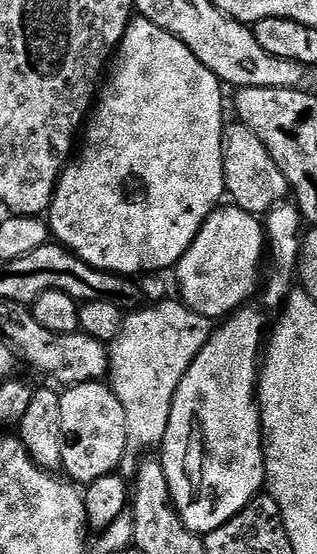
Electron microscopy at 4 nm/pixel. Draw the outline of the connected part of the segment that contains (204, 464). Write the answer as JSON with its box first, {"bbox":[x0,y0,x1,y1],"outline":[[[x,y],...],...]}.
{"bbox":[160,306,268,537],"outline":[[[250,306],[239,307],[233,315],[221,320],[211,330],[210,340],[206,342],[204,349],[200,349],[196,361],[192,363],[188,373],[184,373],[184,381],[180,381],[176,389],[176,397],[172,401],[172,417],[168,417],[168,433],[164,433],[164,441],[160,444],[160,452],[162,451],[160,462],[168,477],[168,489],[172,493],[174,508],[188,530],[199,537],[211,535],[213,531],[220,529],[220,525],[232,521],[232,517],[236,517],[236,513],[243,511],[266,487],[266,448],[262,438],[262,413],[258,409],[258,377],[260,360],[264,355],[264,340],[268,335],[268,323],[266,327],[266,315],[260,308]]]}

